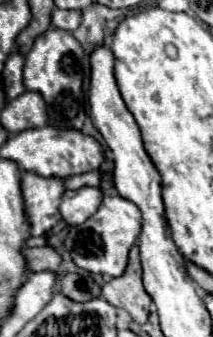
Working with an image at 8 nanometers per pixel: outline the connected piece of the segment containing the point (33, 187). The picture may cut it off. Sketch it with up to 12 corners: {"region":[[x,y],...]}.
{"region":[[25,171],[21,189],[31,235],[61,221],[63,179]]}

